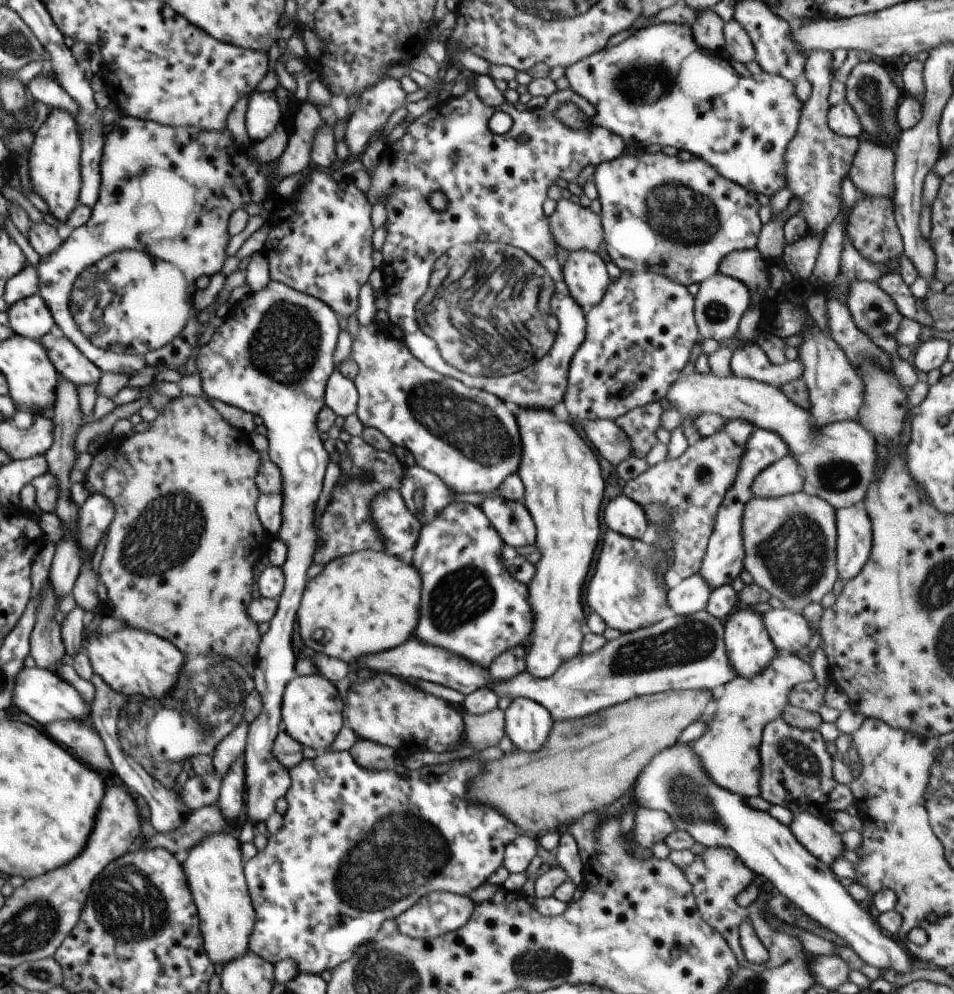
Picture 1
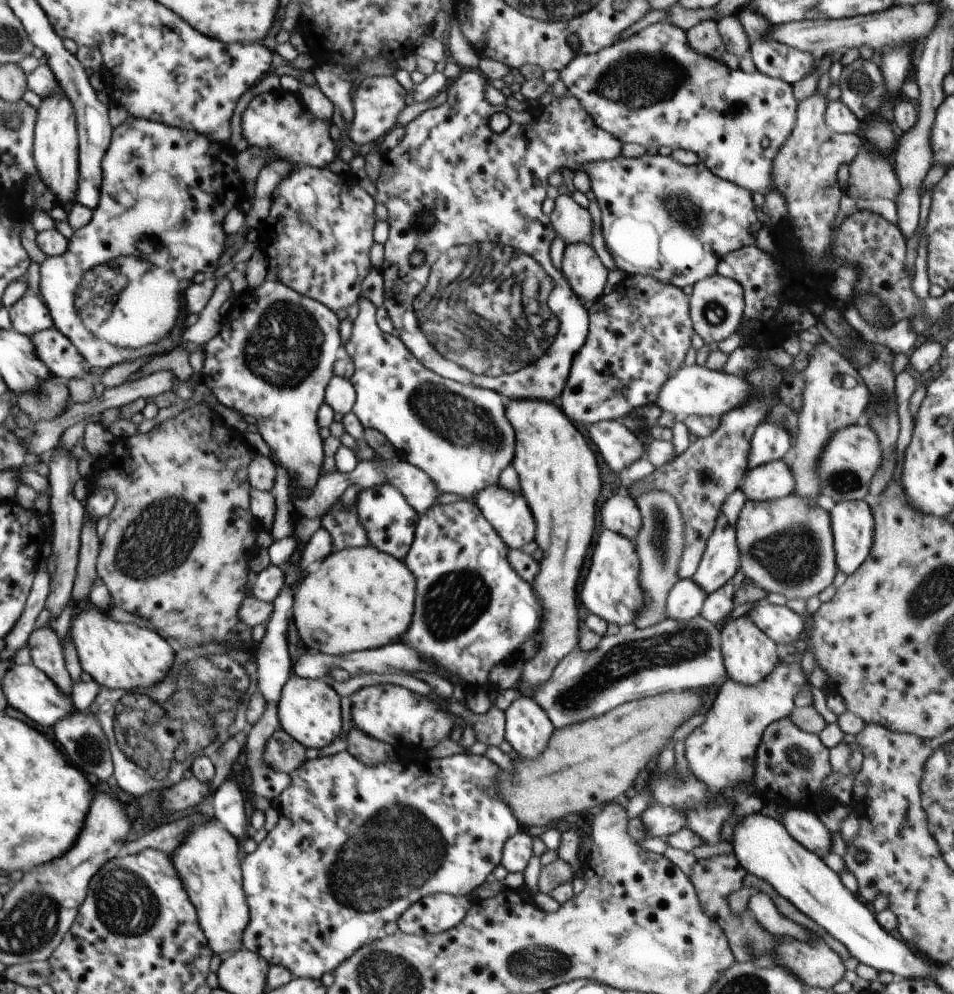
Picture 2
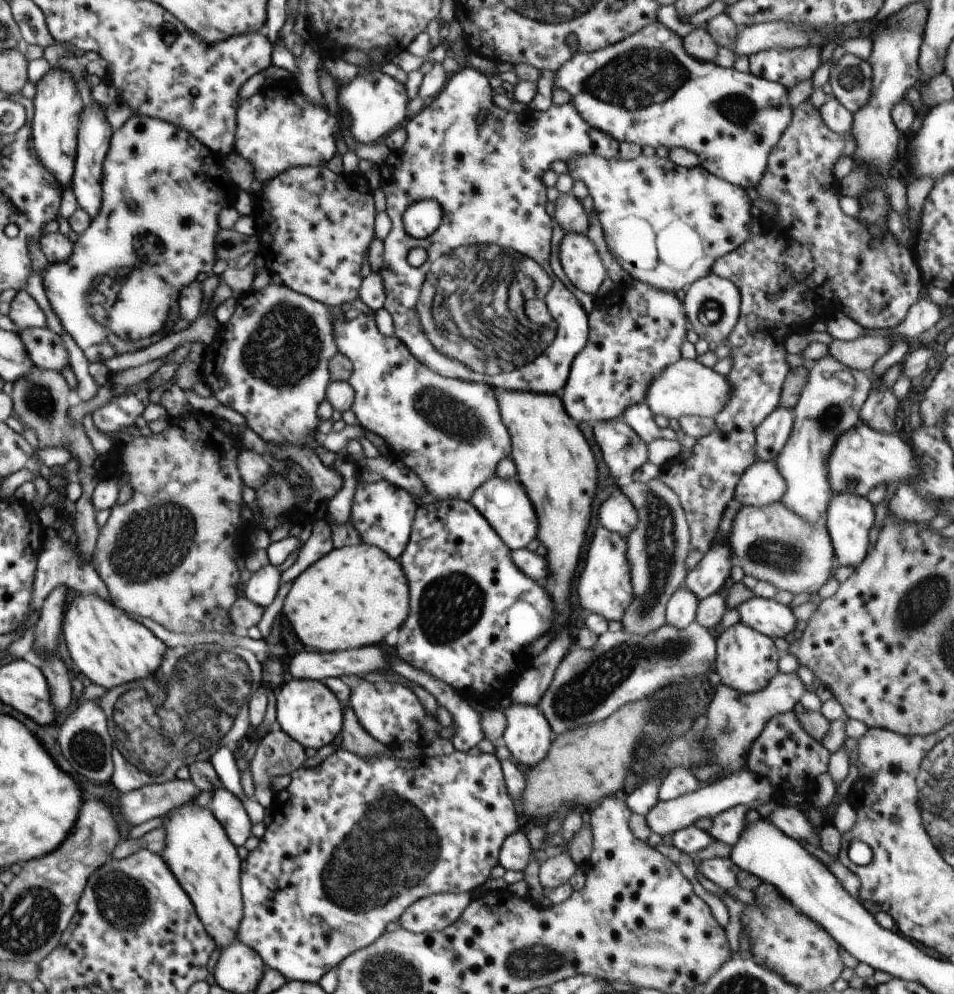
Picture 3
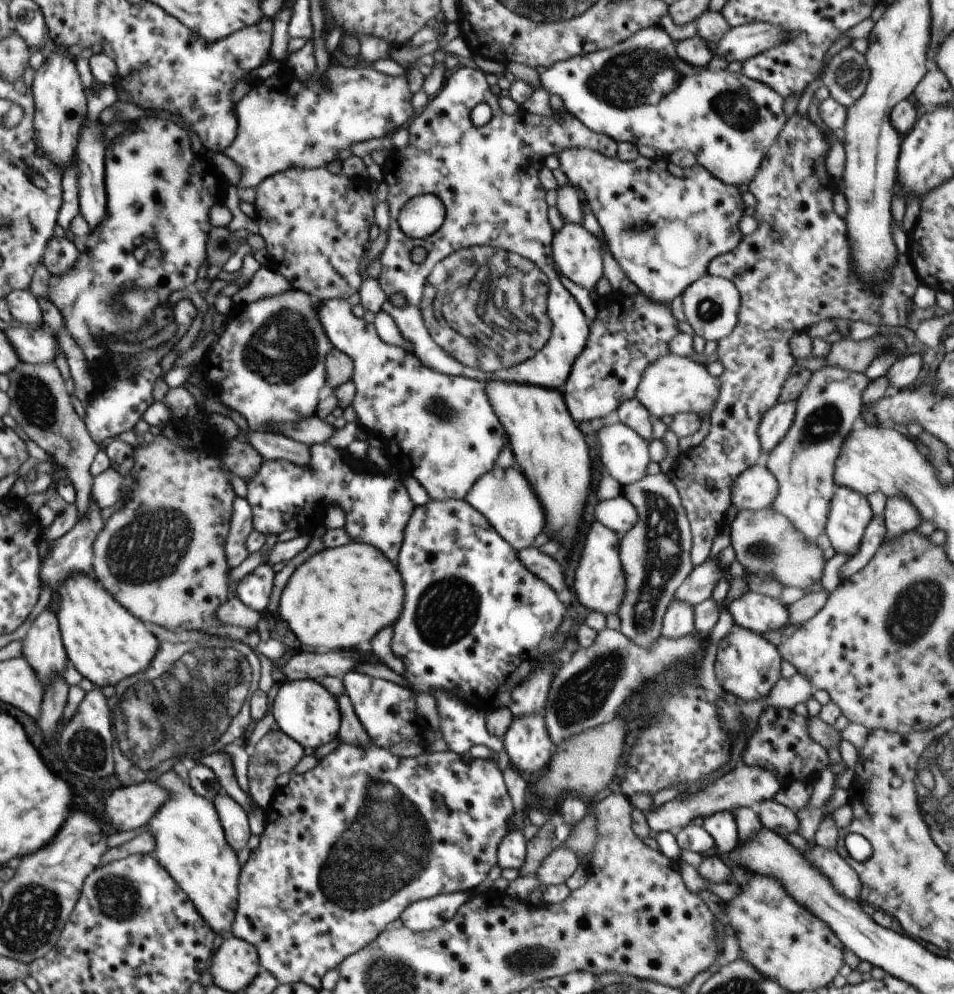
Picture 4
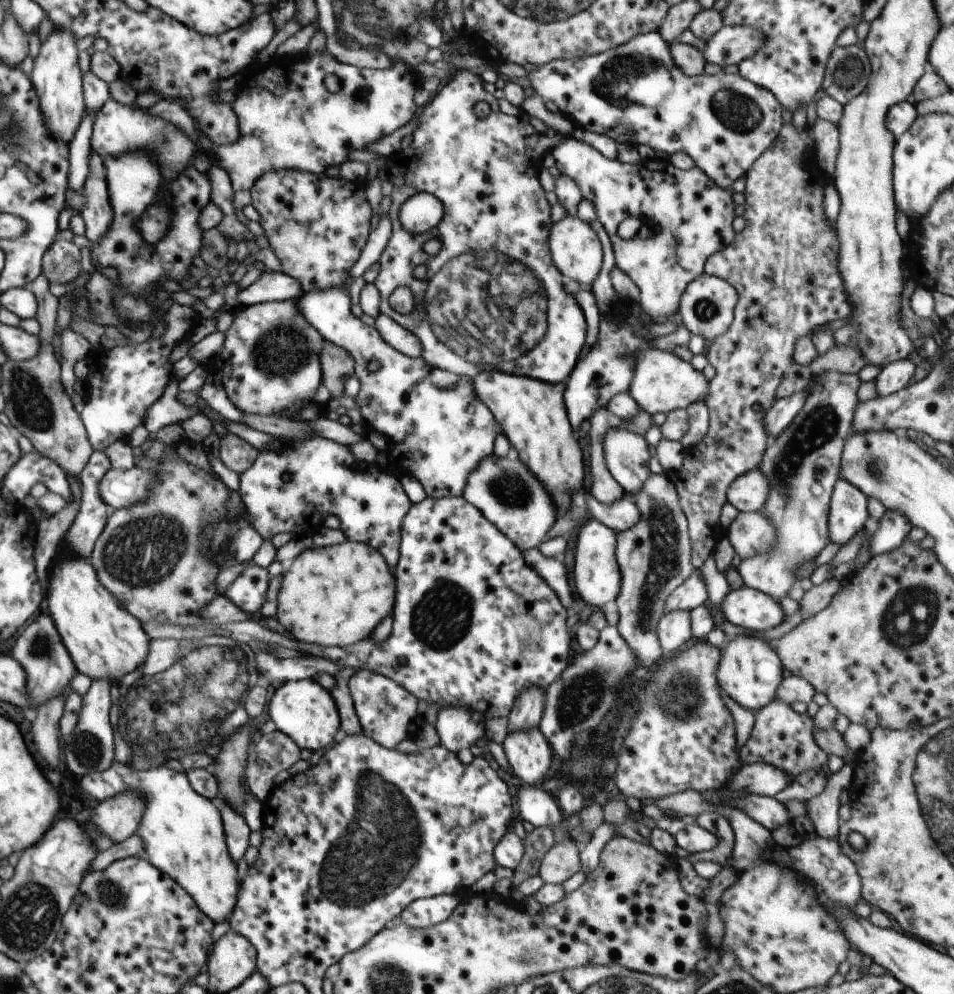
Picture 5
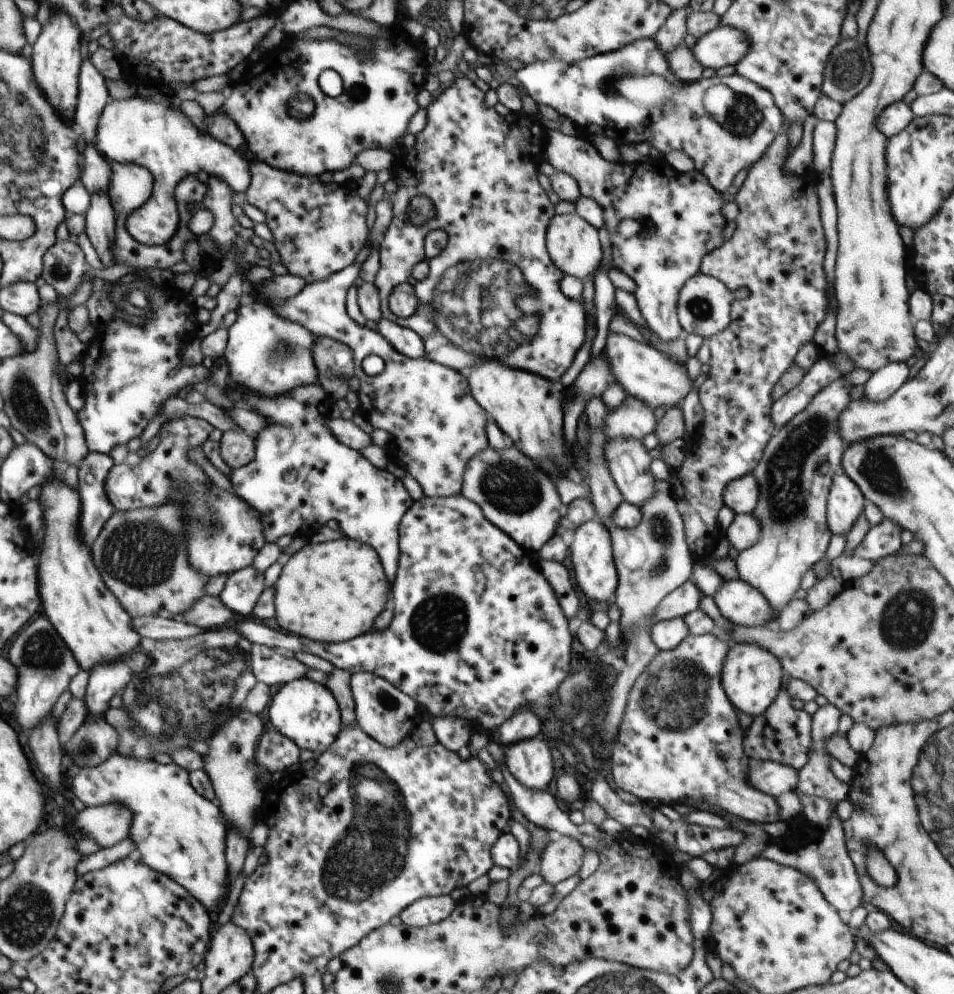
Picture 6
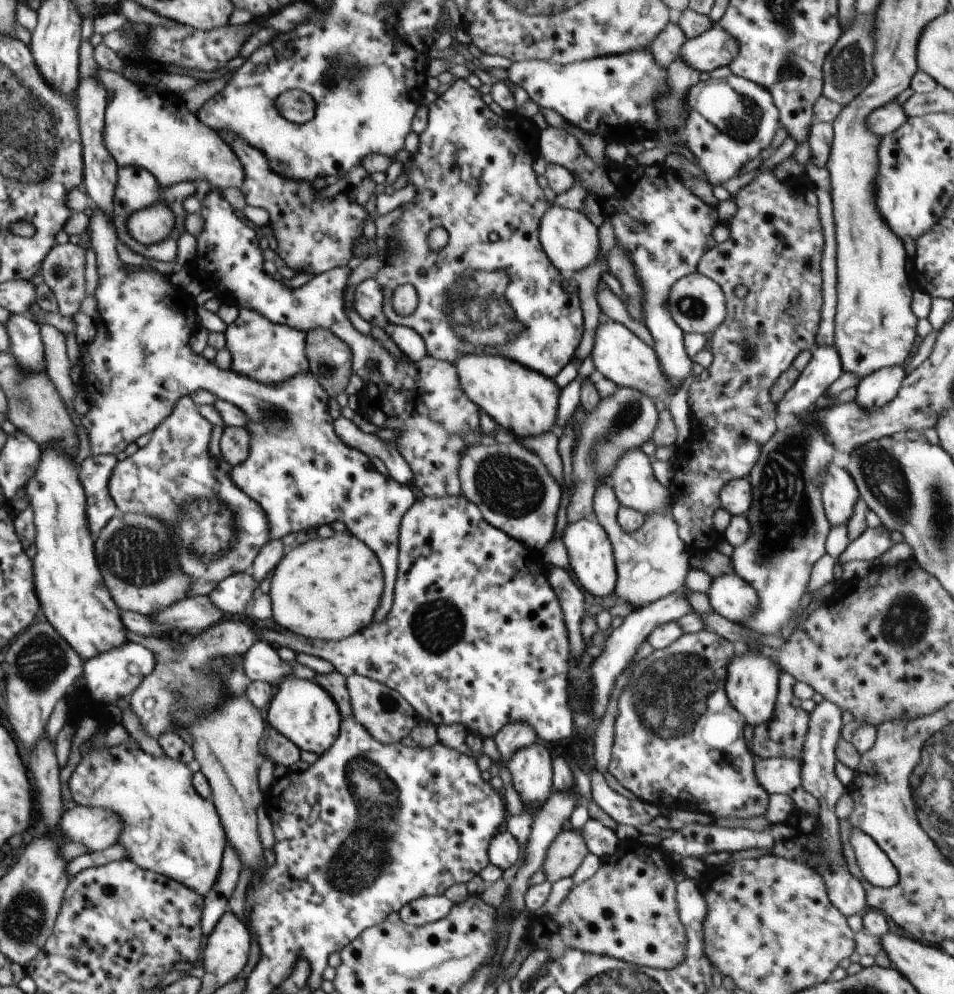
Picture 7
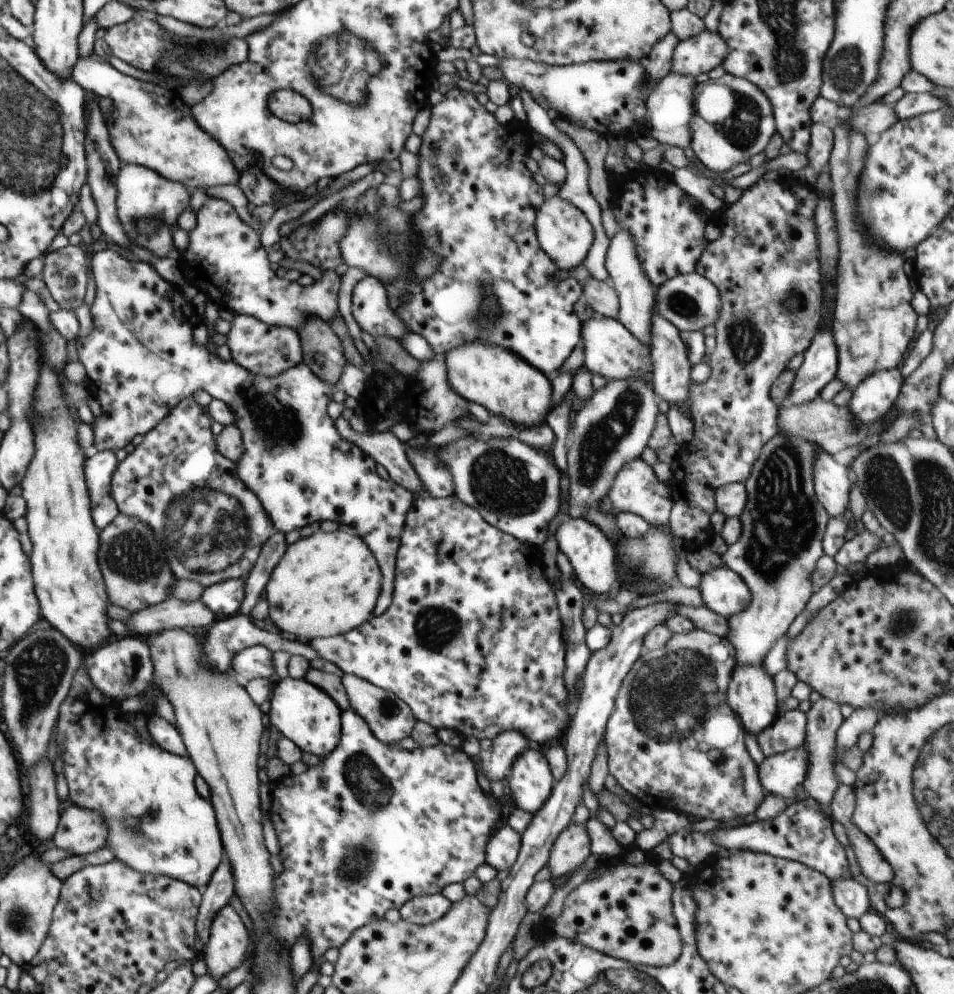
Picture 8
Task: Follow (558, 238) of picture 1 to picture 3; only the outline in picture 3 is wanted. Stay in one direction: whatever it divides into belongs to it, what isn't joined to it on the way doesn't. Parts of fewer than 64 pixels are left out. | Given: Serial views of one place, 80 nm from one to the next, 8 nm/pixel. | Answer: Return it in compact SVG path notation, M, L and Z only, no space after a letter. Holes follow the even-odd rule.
M570 192L560 193L555 201L554 222L566 233L586 234L589 222L585 208Z

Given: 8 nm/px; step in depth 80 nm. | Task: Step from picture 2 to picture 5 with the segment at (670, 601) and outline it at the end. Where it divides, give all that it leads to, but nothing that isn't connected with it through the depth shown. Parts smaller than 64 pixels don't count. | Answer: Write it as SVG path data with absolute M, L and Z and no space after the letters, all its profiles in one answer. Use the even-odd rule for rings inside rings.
M686 610L668 612L656 628L658 642L665 655L674 654L693 641L690 614Z

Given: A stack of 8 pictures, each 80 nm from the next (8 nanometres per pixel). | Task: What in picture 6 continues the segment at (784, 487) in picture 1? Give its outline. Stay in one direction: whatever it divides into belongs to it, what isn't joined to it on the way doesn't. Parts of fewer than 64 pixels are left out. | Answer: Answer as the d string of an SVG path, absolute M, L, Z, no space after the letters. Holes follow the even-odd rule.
M754 474L732 480L722 492L723 504L735 514L750 514L758 503L758 482Z

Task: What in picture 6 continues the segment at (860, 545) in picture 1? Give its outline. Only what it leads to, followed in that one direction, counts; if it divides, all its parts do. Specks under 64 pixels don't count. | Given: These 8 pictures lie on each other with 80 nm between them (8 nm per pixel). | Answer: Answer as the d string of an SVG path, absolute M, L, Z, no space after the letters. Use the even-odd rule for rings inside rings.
M840 470L832 478L828 492L827 524L831 534L847 534L864 512L865 498L858 486Z

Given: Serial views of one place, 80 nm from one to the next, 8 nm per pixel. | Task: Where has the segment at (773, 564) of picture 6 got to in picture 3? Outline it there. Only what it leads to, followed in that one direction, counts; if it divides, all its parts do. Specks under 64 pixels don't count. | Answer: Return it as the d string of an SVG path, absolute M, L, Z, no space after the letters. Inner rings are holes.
M830 353L817 361L813 361L809 366L809 373L806 384L802 389L799 401L792 409L795 419L793 420L793 429L787 444L781 450L774 462L777 464L780 474L784 477L787 484L786 492L783 494L780 502L795 512L801 519L818 523L821 516L826 514L828 496L833 494L830 486L827 462L833 451L833 444L837 438L846 431L856 426L860 418L859 412L862 405L866 402L871 388L873 387L870 374L865 372L846 368L839 360L836 360Z

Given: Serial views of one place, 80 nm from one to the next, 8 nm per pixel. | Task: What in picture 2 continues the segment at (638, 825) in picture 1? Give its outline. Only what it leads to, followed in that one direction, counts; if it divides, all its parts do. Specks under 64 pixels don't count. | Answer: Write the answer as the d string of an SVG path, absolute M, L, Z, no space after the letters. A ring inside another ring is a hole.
M654 804L639 816L644 825L646 838L658 836L666 839L685 826L685 813L672 807Z

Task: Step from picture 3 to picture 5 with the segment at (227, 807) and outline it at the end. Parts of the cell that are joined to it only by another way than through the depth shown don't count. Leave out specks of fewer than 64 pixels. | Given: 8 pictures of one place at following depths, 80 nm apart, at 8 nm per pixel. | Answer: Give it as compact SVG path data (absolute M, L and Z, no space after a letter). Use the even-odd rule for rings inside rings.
M224 800L222 801L224 803L220 806L219 812L223 821L228 852L230 858L238 864L250 847L249 837L251 830L243 814L238 814L234 808L230 808Z

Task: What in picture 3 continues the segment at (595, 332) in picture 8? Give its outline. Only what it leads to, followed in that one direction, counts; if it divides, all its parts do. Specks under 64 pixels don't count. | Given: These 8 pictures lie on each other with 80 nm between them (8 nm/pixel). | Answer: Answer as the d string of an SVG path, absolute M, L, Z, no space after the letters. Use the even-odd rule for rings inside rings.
M682 358L667 366L664 372L653 380L648 389L645 403L650 407L654 416L664 415L668 418L676 418L677 421L686 415L714 419L730 400L732 391L733 388L727 381L727 376L722 376L713 368L704 366L696 359Z

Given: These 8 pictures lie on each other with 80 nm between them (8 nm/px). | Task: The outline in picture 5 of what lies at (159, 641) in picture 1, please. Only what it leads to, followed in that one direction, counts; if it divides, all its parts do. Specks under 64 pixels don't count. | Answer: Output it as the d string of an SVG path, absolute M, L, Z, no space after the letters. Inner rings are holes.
M66 551L63 553L58 553L57 556L53 559L51 566L48 570L48 588L46 593L46 611L50 617L53 618L53 621L56 622L58 633L61 634L61 640L64 642L66 648L69 649L70 657L73 658L73 661L76 662L76 666L78 668L78 673L84 674L85 676L90 676L92 681L100 680L100 678L104 678L104 680L112 680L113 682L119 682L126 674L133 672L140 666L140 664L144 663L146 660L146 656L148 656L148 652L150 652L150 638L146 635L146 632L142 630L142 624L138 621L134 616L130 615L130 612L126 611L126 608L114 597L102 584L100 580L98 580L98 576L96 576L96 572L94 572L93 566L90 566L88 562L86 562L87 558L66 558Z

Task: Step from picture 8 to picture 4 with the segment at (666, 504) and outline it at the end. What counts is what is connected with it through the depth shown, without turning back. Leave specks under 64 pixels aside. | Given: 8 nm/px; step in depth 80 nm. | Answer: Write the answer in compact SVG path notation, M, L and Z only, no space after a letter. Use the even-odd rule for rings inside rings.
M620 422L599 429L601 461L606 472L619 486L629 485L646 476L649 441Z

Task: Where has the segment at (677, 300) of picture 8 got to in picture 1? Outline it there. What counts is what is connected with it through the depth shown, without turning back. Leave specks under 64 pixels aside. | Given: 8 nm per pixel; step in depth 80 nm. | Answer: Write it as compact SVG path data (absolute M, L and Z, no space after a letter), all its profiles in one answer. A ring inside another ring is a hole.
M720 271L700 283L699 291L694 298L694 316L700 334L705 339L714 339L720 343L736 336L740 319L751 304L749 288L741 280Z

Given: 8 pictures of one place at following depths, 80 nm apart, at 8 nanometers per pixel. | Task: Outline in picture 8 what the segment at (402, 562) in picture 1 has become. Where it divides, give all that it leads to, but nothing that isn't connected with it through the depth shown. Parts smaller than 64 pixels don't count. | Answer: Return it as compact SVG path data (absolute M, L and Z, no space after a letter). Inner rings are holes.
M339 529L329 533L320 530L310 537L300 538L288 545L284 556L271 572L265 588L269 618L280 630L290 632L294 636L302 636L309 641L320 637L345 635L373 616L382 579L378 561L361 537Z

